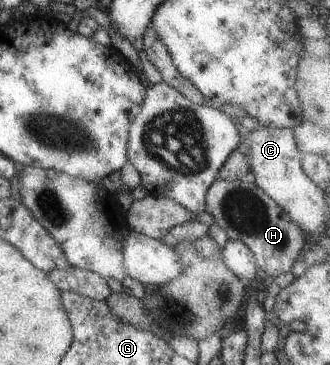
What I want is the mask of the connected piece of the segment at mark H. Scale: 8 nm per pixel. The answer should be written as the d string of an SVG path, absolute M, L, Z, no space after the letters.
M217 180L208 189L206 212L214 215L214 223L226 231L230 240L240 241L252 251L257 267L268 278L290 272L307 242L307 235L288 213L254 183Z

